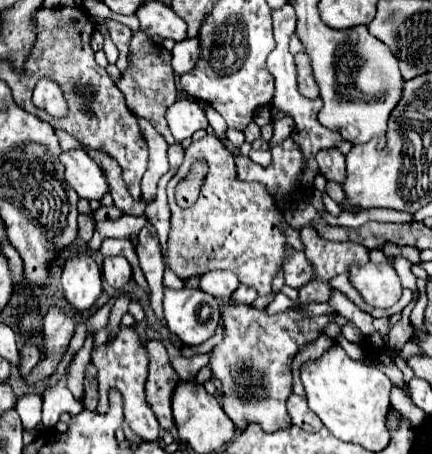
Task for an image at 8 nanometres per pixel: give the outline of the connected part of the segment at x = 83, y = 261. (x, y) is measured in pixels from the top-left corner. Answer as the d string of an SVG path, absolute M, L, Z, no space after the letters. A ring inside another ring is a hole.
M71 253L63 265L61 287L75 311L89 309L101 293L101 269L87 253Z

